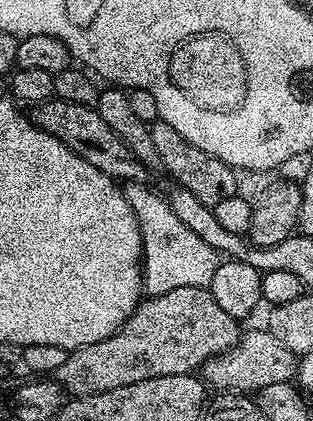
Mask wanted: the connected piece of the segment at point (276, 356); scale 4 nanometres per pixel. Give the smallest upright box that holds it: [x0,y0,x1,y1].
[201,328,297,392]

